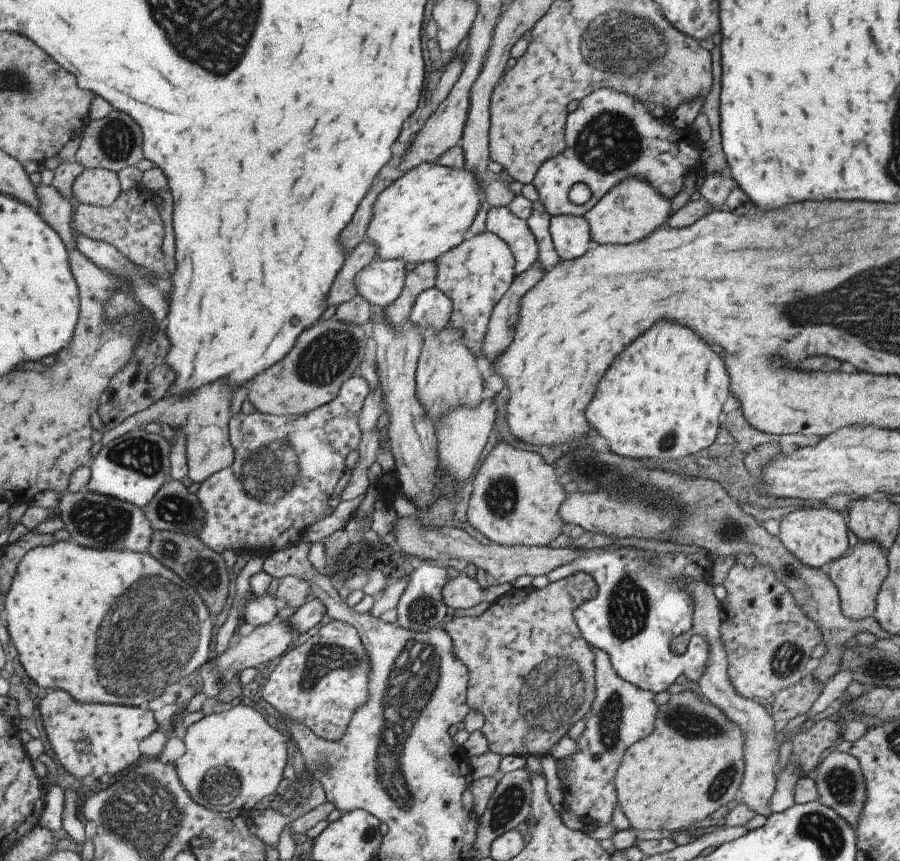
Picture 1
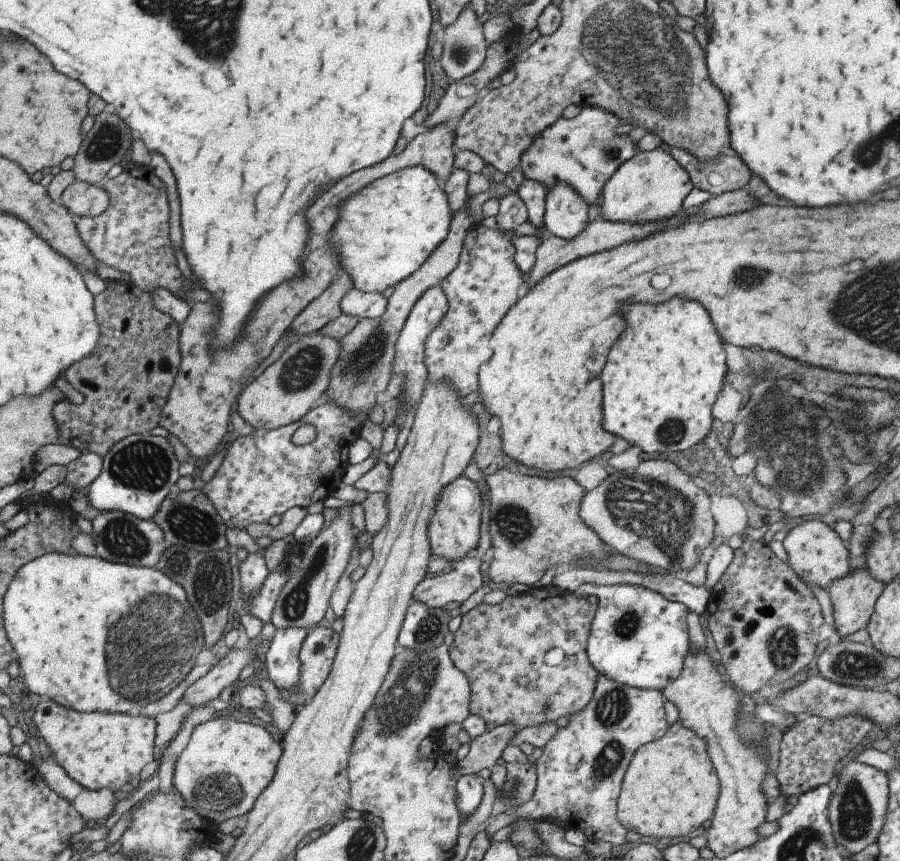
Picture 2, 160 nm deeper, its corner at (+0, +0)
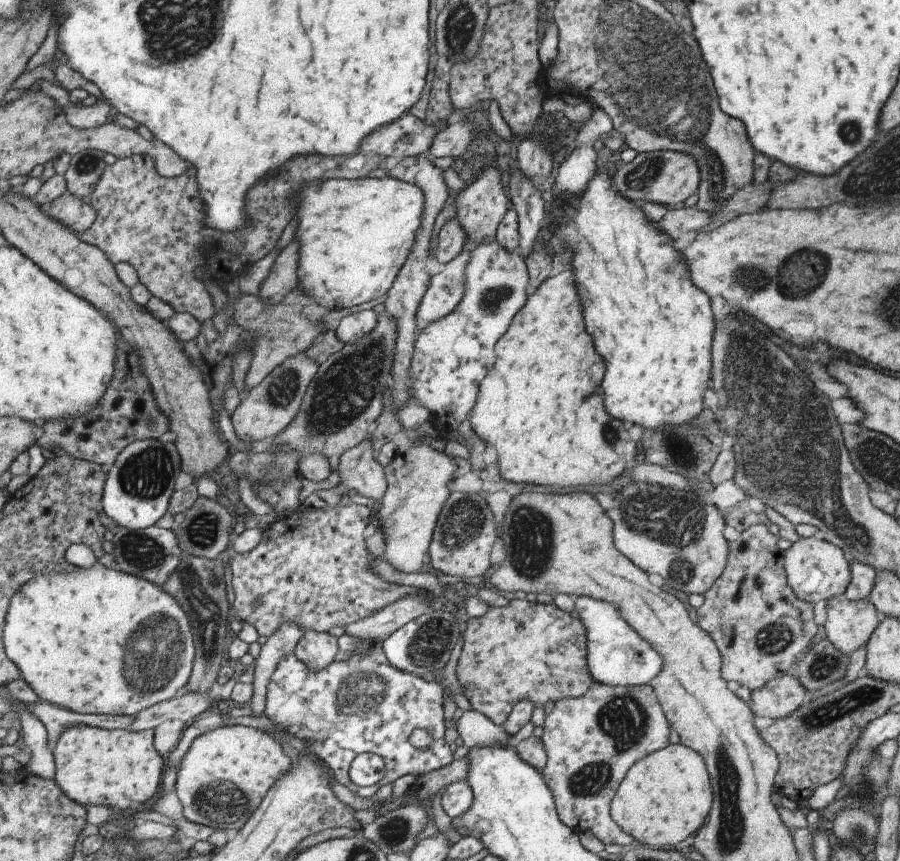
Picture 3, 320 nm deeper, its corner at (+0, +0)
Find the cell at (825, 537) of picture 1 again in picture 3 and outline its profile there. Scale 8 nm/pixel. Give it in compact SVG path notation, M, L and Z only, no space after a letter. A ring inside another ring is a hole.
M819 535L806 538L799 537L781 555L787 584L799 600L813 606L819 600L827 602L833 597L843 596L849 584L851 573L849 562L847 562L840 548L821 539Z

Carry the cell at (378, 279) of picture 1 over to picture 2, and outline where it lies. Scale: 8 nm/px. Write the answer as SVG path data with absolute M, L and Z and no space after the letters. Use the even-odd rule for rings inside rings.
M354 287L340 300L340 311L358 319L374 319L384 313L386 299L381 293L364 293Z

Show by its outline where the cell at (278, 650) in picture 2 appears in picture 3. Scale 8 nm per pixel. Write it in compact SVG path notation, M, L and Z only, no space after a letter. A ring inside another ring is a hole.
M291 652L278 662L266 686L264 714L277 730L284 730L287 734L301 740L317 759L331 769L334 779L341 786L345 786L359 798L371 798L381 786L392 784L403 774L411 774L417 779L452 761L453 746L447 746L443 739L443 732L446 729L443 725L445 720L443 707L441 707L443 698L442 686L435 681L429 682L421 677L392 668L389 663L377 662L370 655L357 653L354 657L335 660L325 668L313 670L297 660ZM415 728L424 728L432 734L434 742L429 750L417 751L407 742L407 737ZM360 752L372 752L383 758L384 776L372 787L358 787L349 781L347 769L351 760Z

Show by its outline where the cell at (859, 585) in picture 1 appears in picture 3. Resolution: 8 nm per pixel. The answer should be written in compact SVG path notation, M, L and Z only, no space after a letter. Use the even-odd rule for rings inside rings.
M839 596L827 600L825 622L822 626L829 644L834 646L841 654L850 655L853 650L866 645L880 620L881 616L868 598L862 601L847 601L843 596Z

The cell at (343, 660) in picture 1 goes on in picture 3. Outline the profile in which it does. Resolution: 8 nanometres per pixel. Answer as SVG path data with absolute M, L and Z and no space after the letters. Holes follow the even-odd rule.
M303 630L292 653L297 660L313 670L325 668L337 652L336 638L316 630Z

